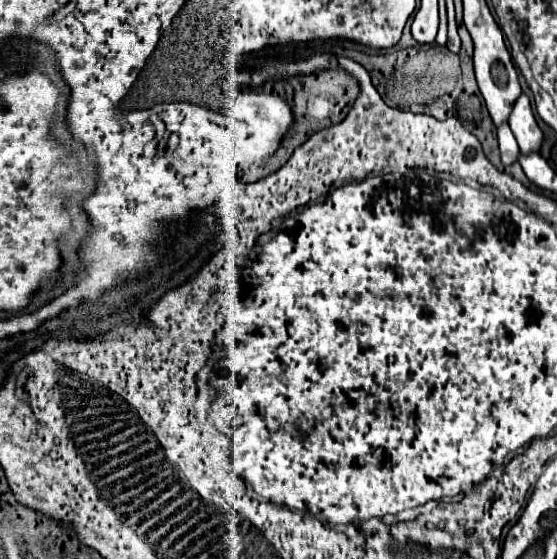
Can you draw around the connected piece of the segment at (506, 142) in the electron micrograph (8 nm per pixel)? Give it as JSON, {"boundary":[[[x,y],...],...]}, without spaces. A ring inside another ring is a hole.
{"boundary":[[[508,123],[500,125],[498,127],[498,141],[500,141],[500,155],[502,155],[502,165],[512,165],[518,161],[520,157],[520,149],[518,149],[518,143],[508,127]]]}

